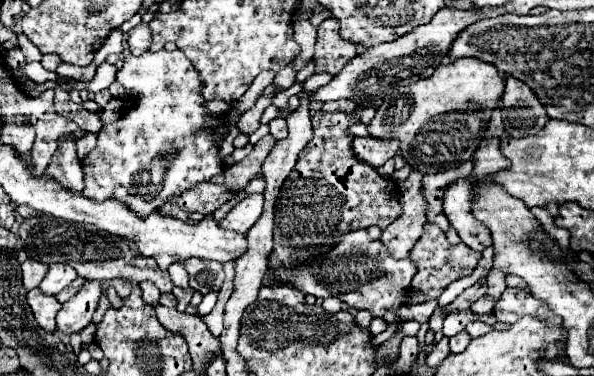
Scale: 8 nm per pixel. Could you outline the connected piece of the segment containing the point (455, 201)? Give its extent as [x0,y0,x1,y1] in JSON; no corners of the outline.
[443,178,493,252]

